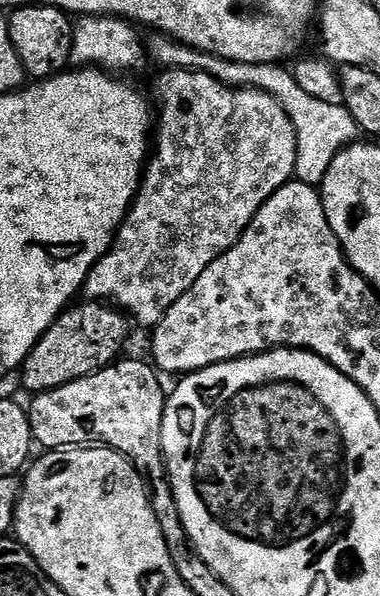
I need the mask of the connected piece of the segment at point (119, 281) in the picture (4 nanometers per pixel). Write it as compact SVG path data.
M166 68L159 74L162 75L159 76L154 90L158 93L158 102L162 105L162 111L159 114L157 111L156 114L156 133L152 138L152 153L149 155L142 175L142 184L138 187L138 195L134 198L134 203L130 206L125 220L122 221L121 228L114 235L114 243L111 244L110 251L94 265L92 272L86 277L84 287L87 299L107 303L125 312L137 325L139 322L147 328L157 326L158 321L168 312L168 308L172 308L172 304L176 304L176 300L180 300L180 296L184 296L184 292L188 292L188 288L192 288L192 284L196 284L196 280L204 276L204 268L208 268L208 264L215 262L221 254L228 253L238 243L240 236L248 228L248 224L252 224L256 212L260 212L265 202L294 178L294 169L298 159L296 128L292 124L290 113L272 95L253 88L225 86L223 82L202 70Z

